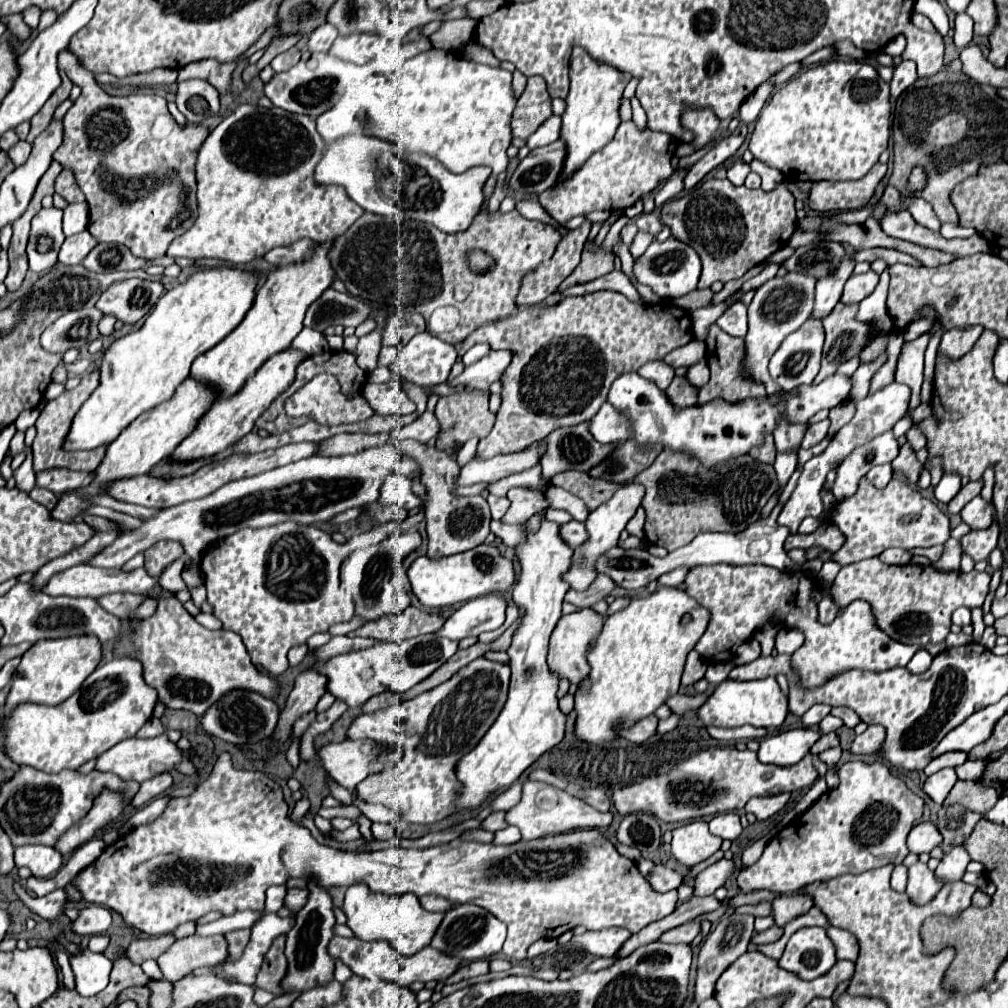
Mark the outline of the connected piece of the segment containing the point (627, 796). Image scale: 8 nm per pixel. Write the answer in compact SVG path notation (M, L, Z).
M708 748L680 761L676 768L670 770L670 774L654 776L642 780L640 784L616 790L612 794L612 802L620 814L652 812L662 822L682 822L742 810L752 796L774 796L780 792L802 790L812 786L816 778L818 772L810 754L794 766L776 768L772 764L760 764L756 760L756 752L750 750Z

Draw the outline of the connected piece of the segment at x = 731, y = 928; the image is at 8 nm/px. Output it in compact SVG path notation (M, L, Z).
M726 914L720 924L706 936L706 942L702 944L702 950L698 954L698 974L696 974L696 1000L702 1002L710 996L714 996L716 980L722 976L722 972L748 950L748 942L754 934L754 916L748 914Z

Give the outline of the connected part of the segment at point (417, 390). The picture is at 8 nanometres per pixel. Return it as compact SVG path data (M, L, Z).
M402 379L401 383L409 399L415 403L417 416L420 417L426 411L427 395L424 393L423 388L416 384Z

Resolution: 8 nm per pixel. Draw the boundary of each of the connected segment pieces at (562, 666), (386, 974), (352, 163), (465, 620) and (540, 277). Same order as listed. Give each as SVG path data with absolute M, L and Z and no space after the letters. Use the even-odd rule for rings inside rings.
M582 608L582 610L574 612L574 614L562 616L562 620L558 622L558 626L556 626L556 630L554 630L552 638L550 638L550 650L548 650L548 666L550 666L550 672L556 674L558 680L566 678L570 682L568 692L572 696L580 690L580 684L588 678L590 666L584 660L584 656L586 656L588 648L592 646L592 636L596 636L596 632L600 630L602 624L604 624L602 614L596 614L590 608Z
M340 936L332 938L328 950L330 950L332 958L342 960L356 976L380 978L380 980L396 982L400 986L410 986L416 980L418 982L430 982L430 980L440 982L440 980L446 980L462 964L460 958L436 952L436 948L432 948L432 946L420 950L416 956L400 956L390 944L384 944L384 942L362 942L358 938L340 938Z
M342 136L326 144L314 168L316 184L342 186L364 212L380 216L404 216L434 224L446 234L464 232L484 204L484 184L490 168L470 168L464 174L448 172L436 158L424 152L404 152L392 142L374 136Z
M491 593L474 598L446 618L440 636L462 640L466 636L478 636L486 630L494 630L506 618L507 602L503 595Z
M586 220L580 228L562 234L562 240L558 242L554 256L522 276L520 292L516 296L518 306L540 304L544 298L558 290L562 280L566 280L580 264L582 248L590 234L590 228L592 222Z

